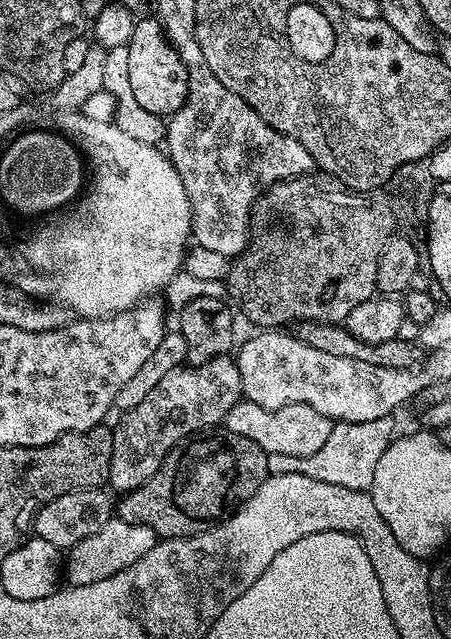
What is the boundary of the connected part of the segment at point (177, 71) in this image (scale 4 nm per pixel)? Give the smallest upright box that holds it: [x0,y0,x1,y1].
[127,17,189,116]

